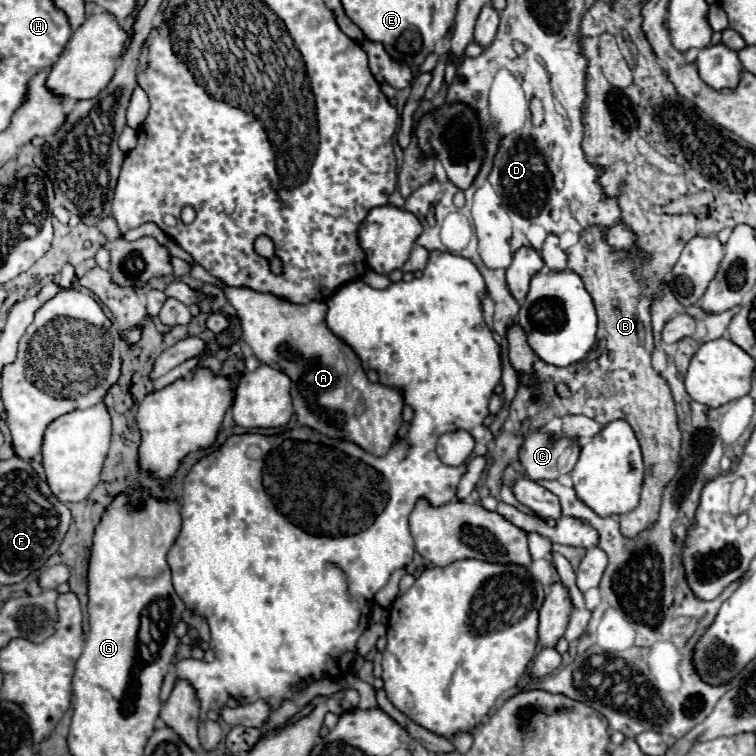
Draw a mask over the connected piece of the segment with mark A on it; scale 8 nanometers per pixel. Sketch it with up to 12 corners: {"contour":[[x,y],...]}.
{"contour":[[224,288],[242,338],[290,376],[302,426],[388,452],[402,394],[372,384],[324,302]]}

